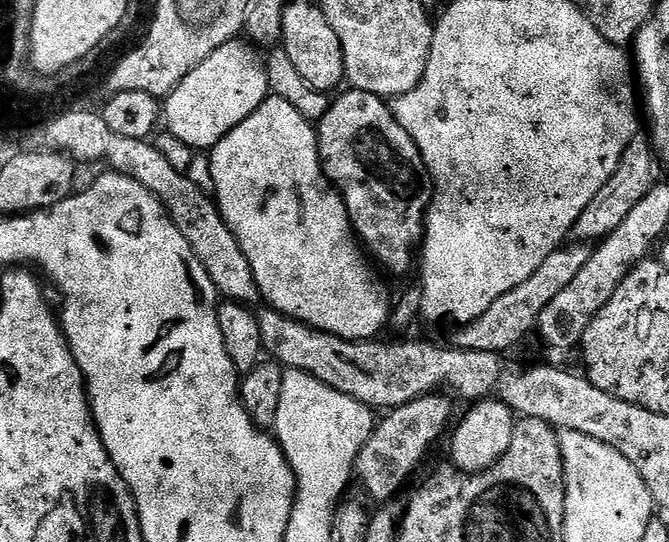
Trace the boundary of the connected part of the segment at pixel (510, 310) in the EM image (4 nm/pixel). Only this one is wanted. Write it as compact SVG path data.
M576 242L571 246L573 248L561 246L554 254L550 254L550 258L546 258L546 262L542 262L542 266L538 266L538 270L534 270L534 274L530 274L530 278L522 282L522 286L510 290L510 294L502 294L502 298L498 298L498 302L494 302L494 306L486 310L481 320L457 327L455 347L504 354L507 353L507 348L522 343L531 332L533 335L542 310L546 310L546 306L550 306L550 302L562 290L566 290L570 282L574 282L574 277L582 271L582 266L586 266L592 254L592 248L587 243Z

